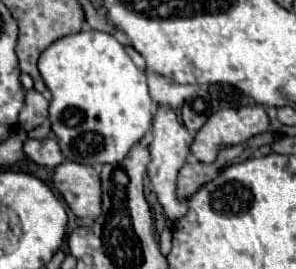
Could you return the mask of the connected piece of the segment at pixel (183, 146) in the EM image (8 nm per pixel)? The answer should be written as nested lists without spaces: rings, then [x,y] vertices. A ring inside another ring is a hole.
[[[158,105],[154,119],[152,119],[152,143],[150,143],[150,163],[148,163],[148,177],[152,181],[152,189],[158,195],[158,201],[164,207],[166,217],[170,217],[172,221],[176,221],[178,217],[182,217],[188,211],[188,203],[186,201],[178,201],[176,197],[176,173],[180,171],[180,167],[186,161],[186,155],[190,153],[190,145],[192,145],[192,135],[186,131],[186,127],[182,123],[178,123],[176,113],[172,111],[170,105]]]

